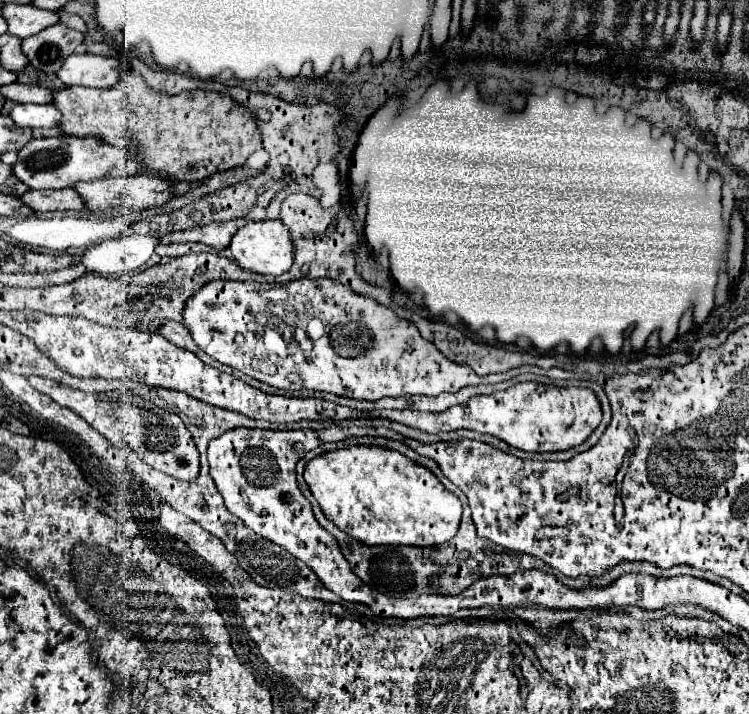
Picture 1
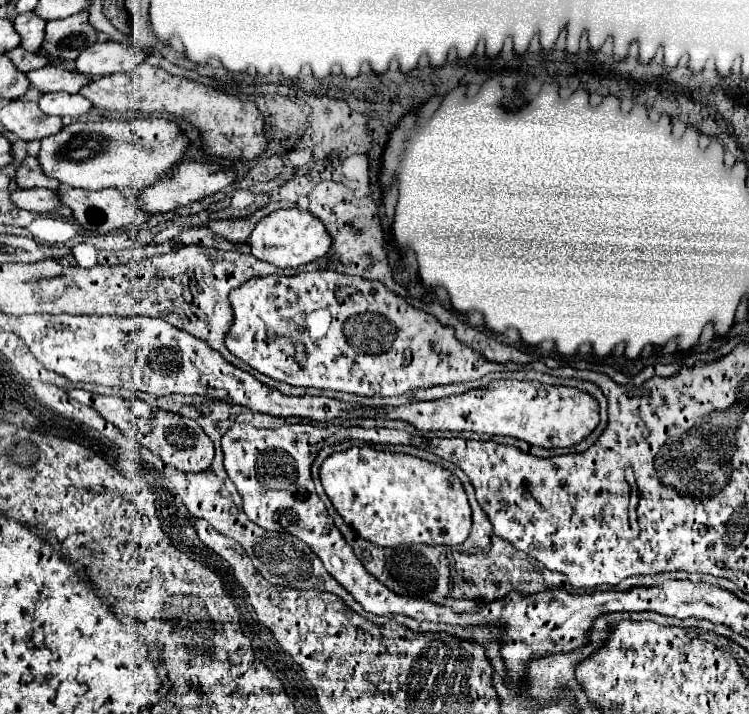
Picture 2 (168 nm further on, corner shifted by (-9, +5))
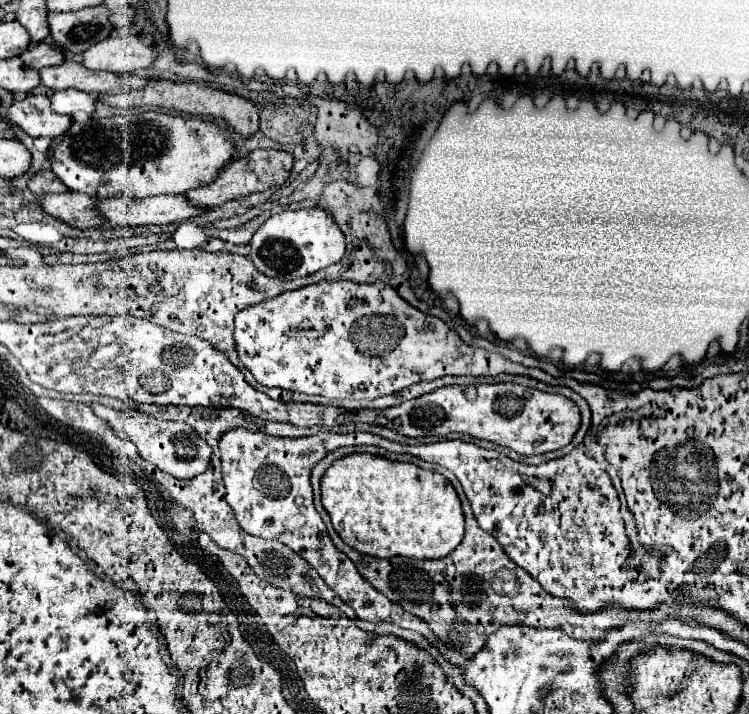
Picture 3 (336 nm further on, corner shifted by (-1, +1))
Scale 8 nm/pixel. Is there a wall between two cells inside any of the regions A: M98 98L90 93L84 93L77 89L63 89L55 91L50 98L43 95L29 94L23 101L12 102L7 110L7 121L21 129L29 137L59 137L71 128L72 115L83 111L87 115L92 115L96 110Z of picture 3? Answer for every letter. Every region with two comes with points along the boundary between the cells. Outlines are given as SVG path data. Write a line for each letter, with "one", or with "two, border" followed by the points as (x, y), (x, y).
A: two, border (49, 98), (49, 107), (54, 112), (69, 116)

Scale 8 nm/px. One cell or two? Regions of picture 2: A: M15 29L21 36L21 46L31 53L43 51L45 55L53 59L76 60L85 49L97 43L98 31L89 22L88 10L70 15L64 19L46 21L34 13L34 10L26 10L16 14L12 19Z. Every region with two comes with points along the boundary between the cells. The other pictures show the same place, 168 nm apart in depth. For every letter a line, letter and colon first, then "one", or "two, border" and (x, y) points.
A: two, border (46, 22), (41, 43), (42, 50)

